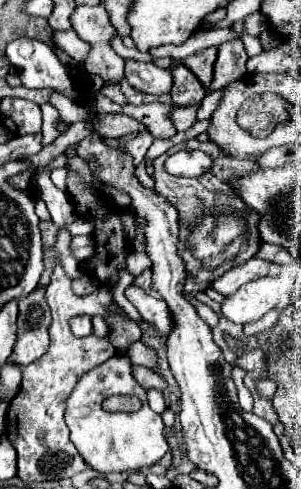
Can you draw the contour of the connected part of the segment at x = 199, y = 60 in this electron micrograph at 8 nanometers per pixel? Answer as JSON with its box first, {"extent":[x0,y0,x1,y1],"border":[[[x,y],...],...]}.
{"extent":[182,47,216,87],"border":[[[216,47],[198,51],[198,53],[182,59],[182,63],[202,81],[204,87],[208,87],[212,81],[212,75],[214,75],[212,71],[214,71],[214,63],[216,63]]]}

